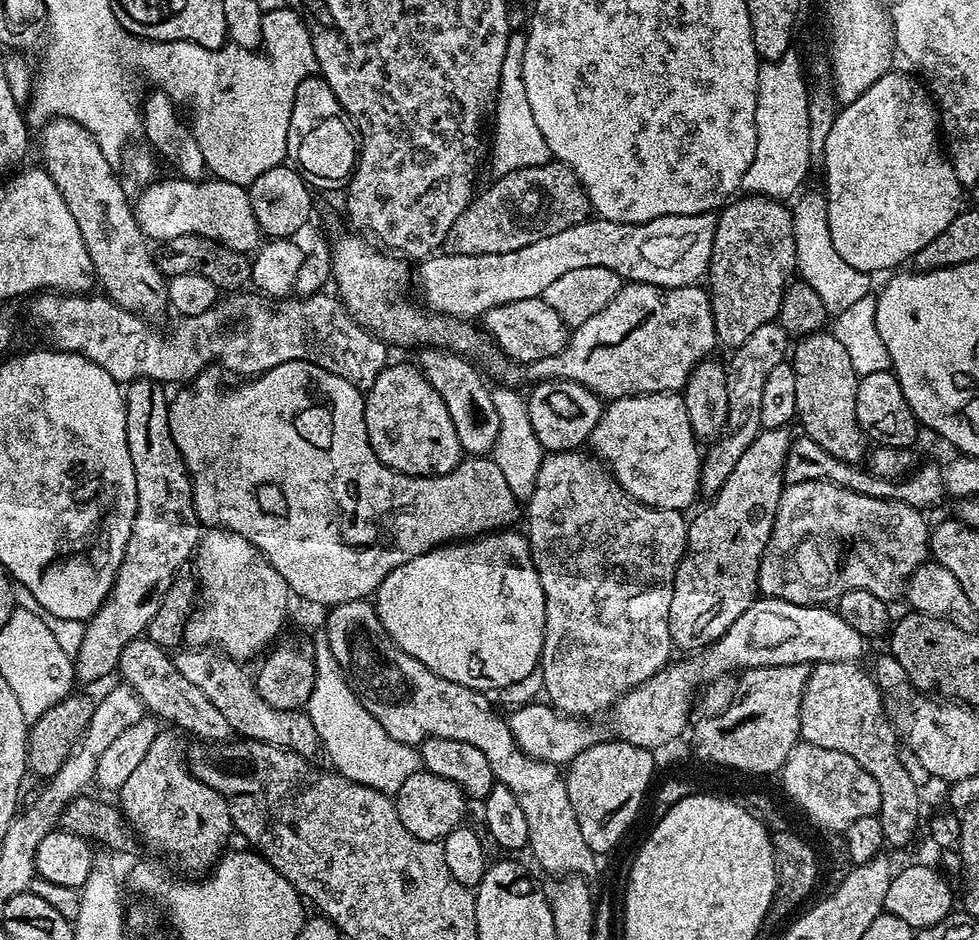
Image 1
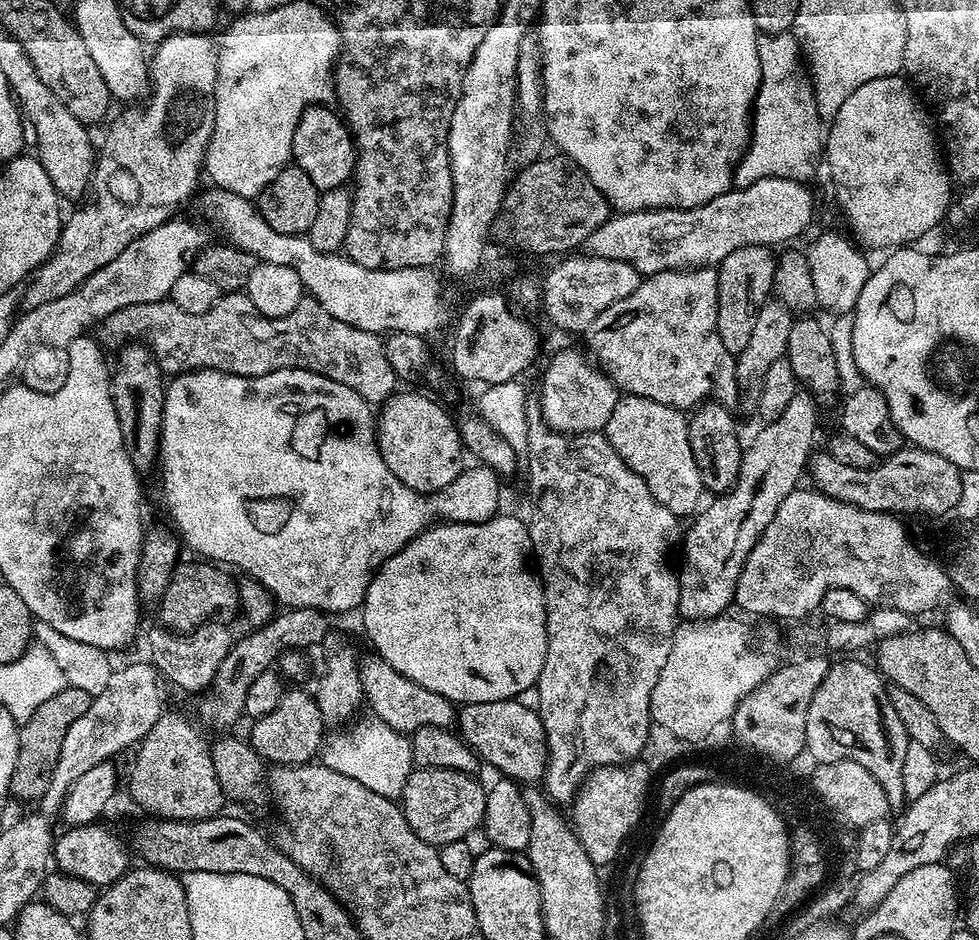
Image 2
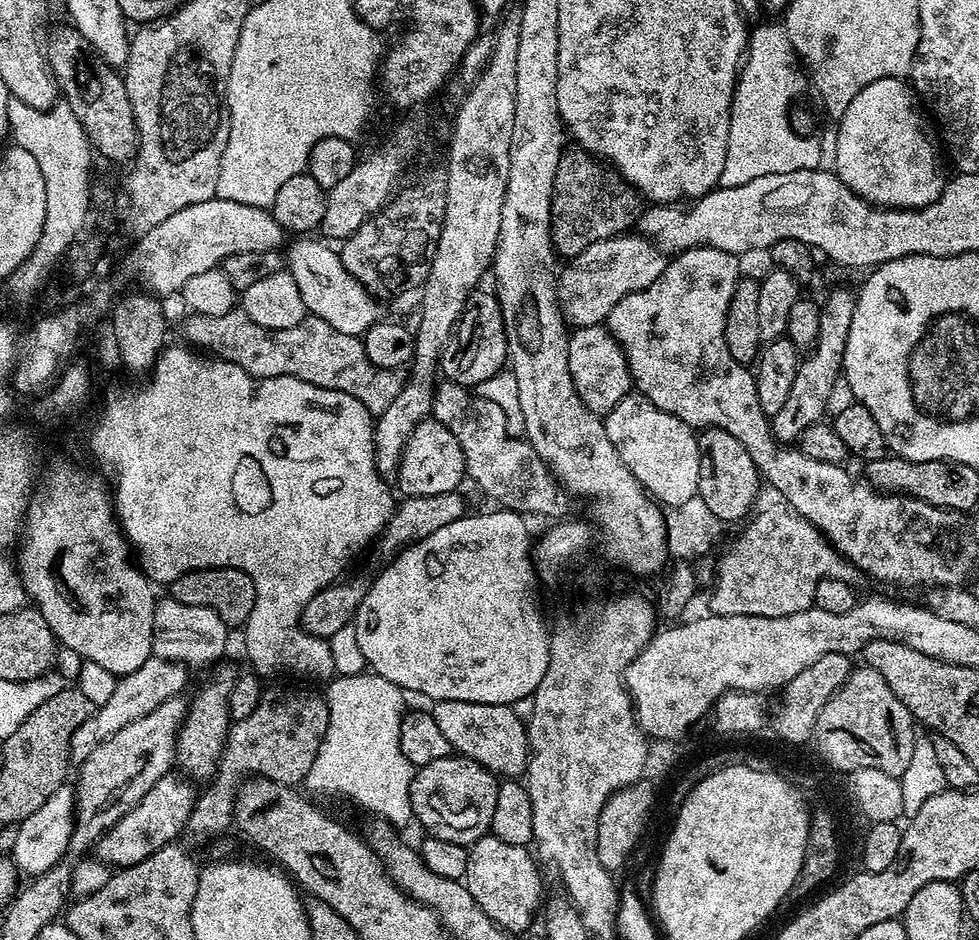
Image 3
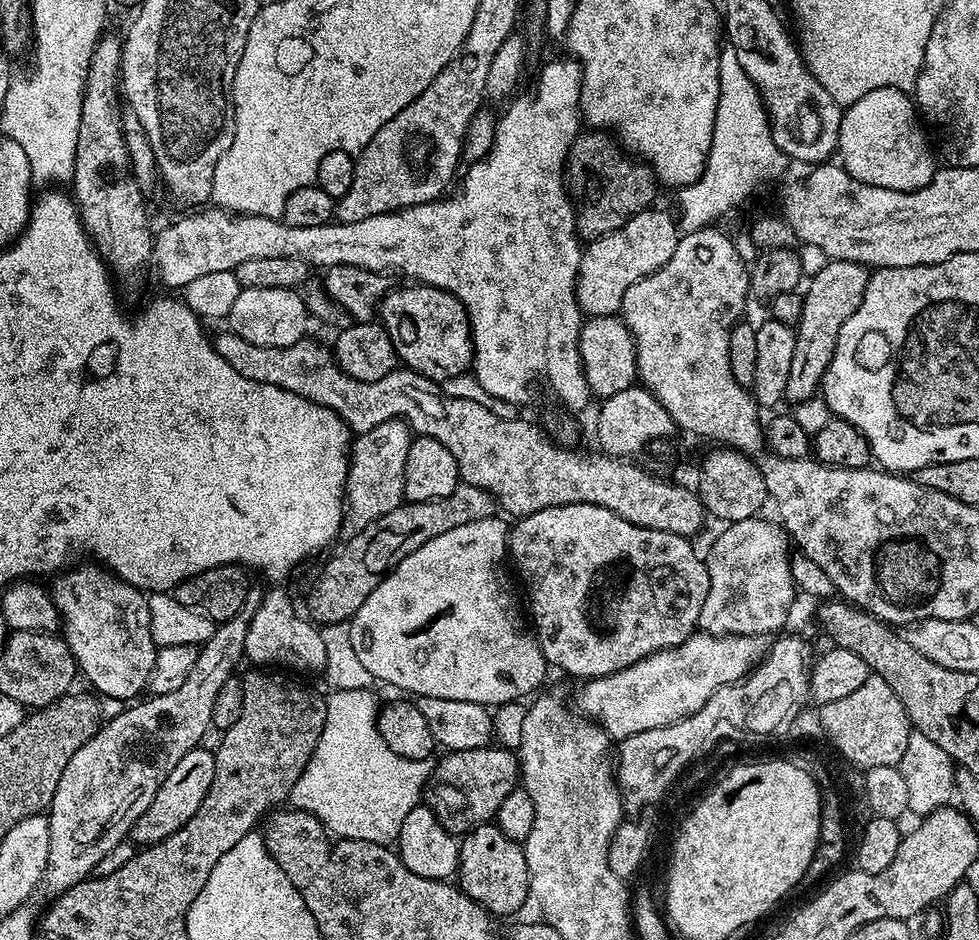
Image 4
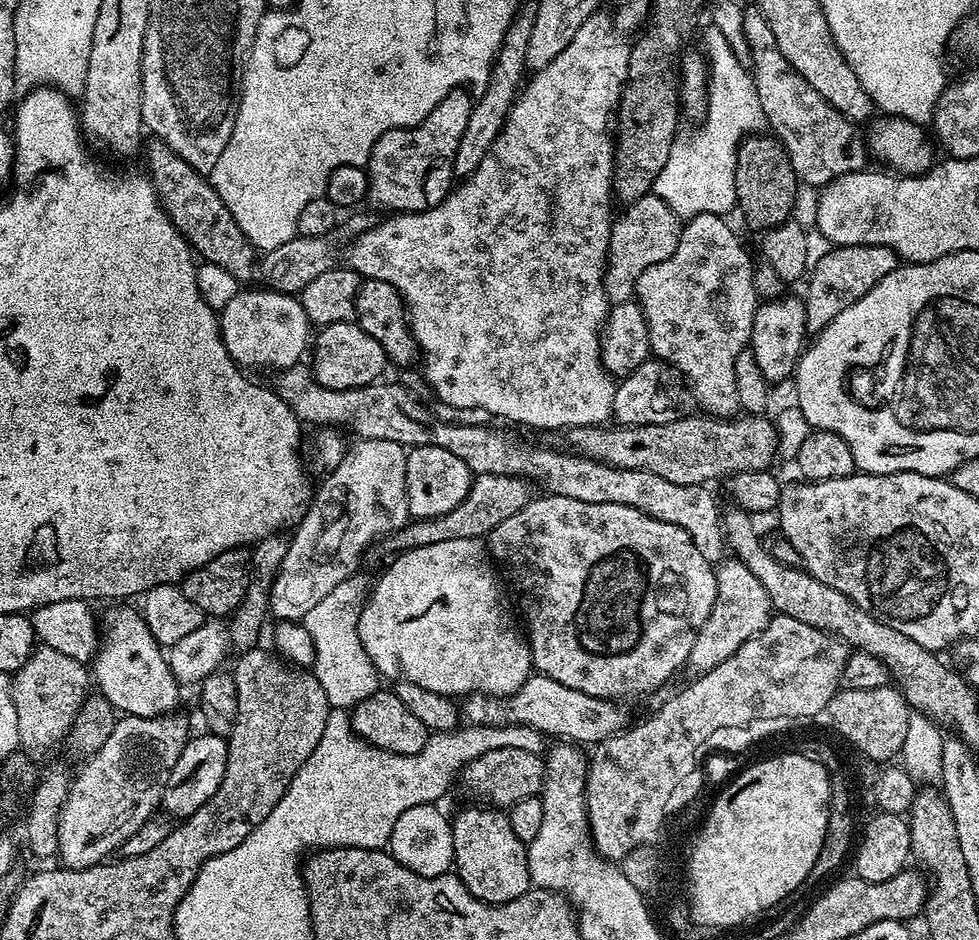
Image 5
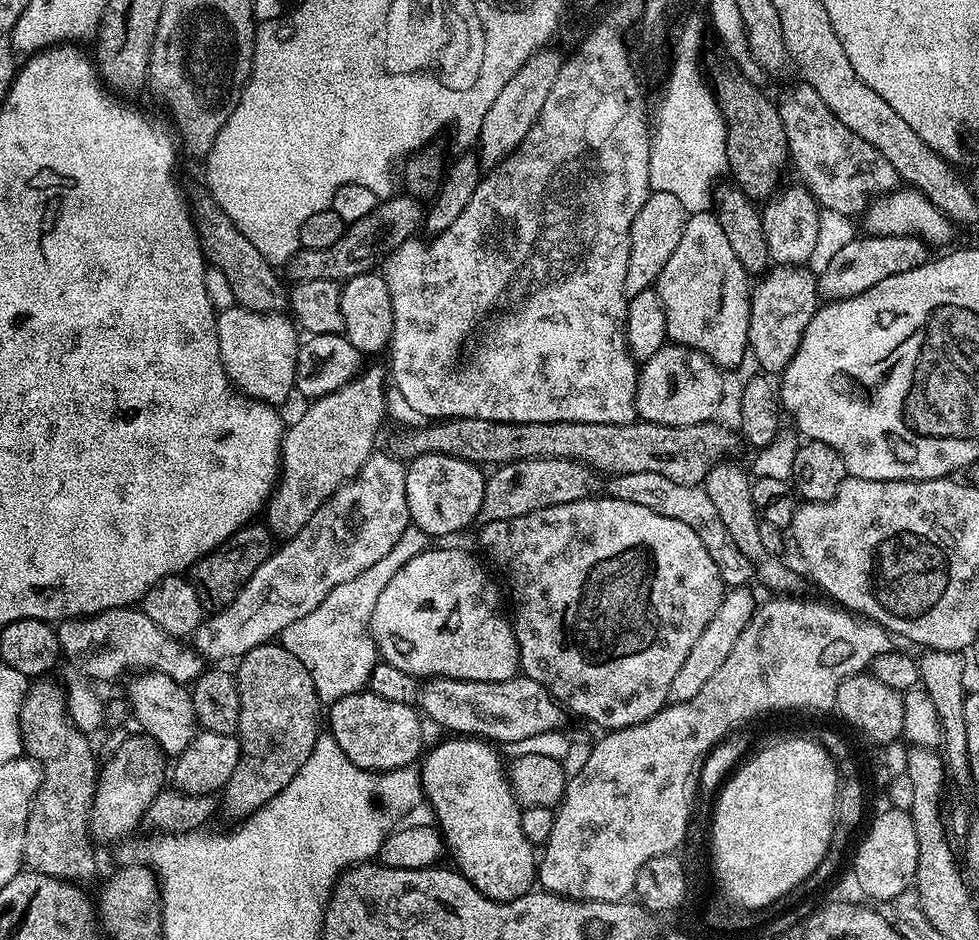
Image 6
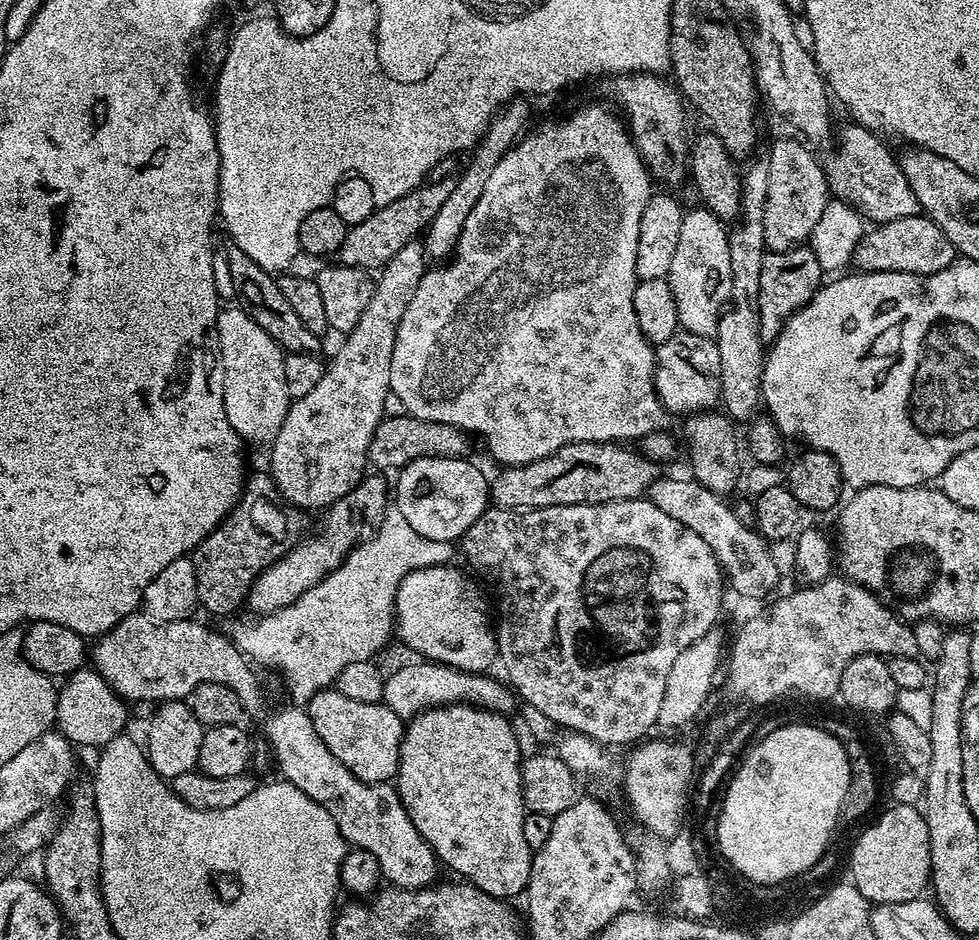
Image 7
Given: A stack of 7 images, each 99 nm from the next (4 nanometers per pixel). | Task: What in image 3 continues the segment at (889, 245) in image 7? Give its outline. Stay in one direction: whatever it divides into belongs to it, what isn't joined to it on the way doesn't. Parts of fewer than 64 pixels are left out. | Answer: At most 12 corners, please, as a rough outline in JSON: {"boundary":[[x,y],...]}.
{"boundary":[[857,293],[822,300],[816,343],[801,359],[773,437],[795,445],[825,419],[844,367]]}

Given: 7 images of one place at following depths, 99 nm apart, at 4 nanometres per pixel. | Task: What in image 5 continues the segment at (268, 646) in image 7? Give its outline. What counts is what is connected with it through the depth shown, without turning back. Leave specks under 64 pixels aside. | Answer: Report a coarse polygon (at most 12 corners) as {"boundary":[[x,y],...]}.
{"boundary":[[370,580],[339,582],[302,621],[332,708],[382,688],[362,638]]}

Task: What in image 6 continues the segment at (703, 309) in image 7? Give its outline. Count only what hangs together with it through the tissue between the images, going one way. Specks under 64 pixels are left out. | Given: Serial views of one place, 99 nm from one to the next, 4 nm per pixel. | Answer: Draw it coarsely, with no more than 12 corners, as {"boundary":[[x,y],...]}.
{"boundary":[[711,211],[654,287],[671,343],[746,360],[750,277]]}

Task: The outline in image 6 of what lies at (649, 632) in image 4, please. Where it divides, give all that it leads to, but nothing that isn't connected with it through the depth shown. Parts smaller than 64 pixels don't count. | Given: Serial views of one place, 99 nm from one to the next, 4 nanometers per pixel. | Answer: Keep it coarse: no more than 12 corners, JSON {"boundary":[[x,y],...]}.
{"boundary":[[585,498],[479,526],[519,671],[611,730],[726,585],[686,522]]}

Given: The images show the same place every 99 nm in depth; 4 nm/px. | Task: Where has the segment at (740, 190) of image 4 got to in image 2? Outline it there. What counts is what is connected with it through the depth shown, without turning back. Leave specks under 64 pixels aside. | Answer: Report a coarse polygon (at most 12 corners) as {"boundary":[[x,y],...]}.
{"boundary":[[791,32],[757,35],[752,134],[732,183],[811,181],[826,124]]}

